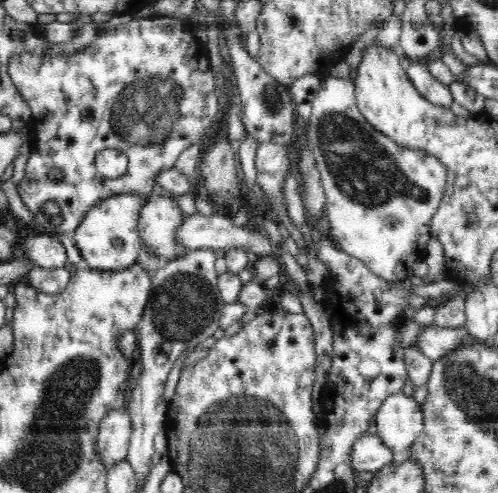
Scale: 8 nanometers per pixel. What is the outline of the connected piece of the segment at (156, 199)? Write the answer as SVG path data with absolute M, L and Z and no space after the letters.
M148 195L146 198L146 204L142 206L140 210L140 217L138 220L138 230L139 237L141 238L142 244L147 246L154 256L160 258L163 262L169 262L172 258L178 258L182 254L189 252L184 245L180 245L178 241L174 240L176 238L176 230L182 226L184 222L184 214L178 203L176 203L177 198L170 195Z

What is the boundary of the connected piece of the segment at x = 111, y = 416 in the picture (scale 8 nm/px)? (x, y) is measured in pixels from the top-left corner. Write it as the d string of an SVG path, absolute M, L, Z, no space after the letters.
M124 408L108 412L99 425L96 453L106 469L110 470L112 465L127 459L132 434L130 413Z

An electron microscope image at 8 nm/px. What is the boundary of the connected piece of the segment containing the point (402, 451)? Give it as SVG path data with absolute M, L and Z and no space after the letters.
M404 393L388 396L382 403L380 410L376 412L377 435L380 441L389 449L392 449L395 460L400 463L406 461L409 456L409 450L415 440L420 436L424 426L423 407L411 396Z

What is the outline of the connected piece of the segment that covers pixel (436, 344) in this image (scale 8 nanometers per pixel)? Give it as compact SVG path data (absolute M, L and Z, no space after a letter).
M435 324L425 326L422 334L418 334L414 346L418 347L424 355L434 360L440 360L452 354L458 346L470 346L471 334L464 328L438 328Z

